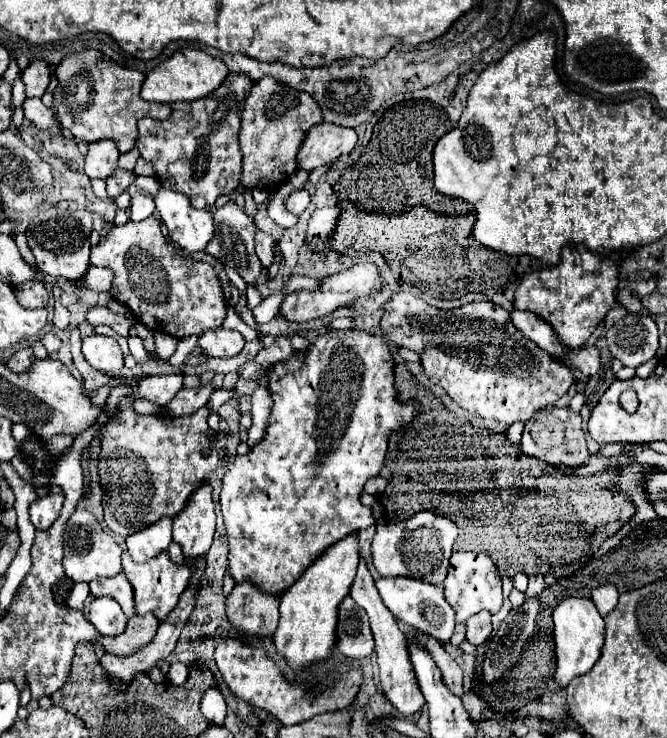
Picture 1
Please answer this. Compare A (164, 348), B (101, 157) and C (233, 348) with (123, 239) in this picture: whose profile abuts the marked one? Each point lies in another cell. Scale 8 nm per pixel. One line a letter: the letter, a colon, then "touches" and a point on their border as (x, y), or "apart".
A: touches (167, 333)
B: apart
C: touches (207, 329)

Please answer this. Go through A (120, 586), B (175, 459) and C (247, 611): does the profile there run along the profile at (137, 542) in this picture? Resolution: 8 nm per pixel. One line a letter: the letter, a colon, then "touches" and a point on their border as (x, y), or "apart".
A: apart
B: touches (150, 525)
C: apart

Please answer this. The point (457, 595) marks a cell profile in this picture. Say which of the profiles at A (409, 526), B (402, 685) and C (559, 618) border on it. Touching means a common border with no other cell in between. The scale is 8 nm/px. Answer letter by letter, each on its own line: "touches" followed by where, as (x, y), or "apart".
A: touches (448, 566)
B: apart
C: apart

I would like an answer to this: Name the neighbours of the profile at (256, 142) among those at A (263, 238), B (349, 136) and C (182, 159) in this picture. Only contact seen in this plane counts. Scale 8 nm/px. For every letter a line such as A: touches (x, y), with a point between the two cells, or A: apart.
A: apart
B: touches (302, 141)
C: touches (238, 132)

